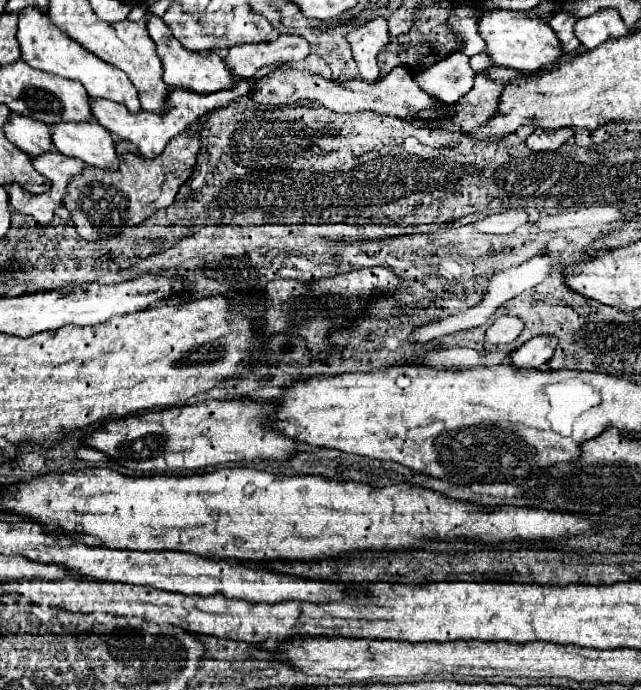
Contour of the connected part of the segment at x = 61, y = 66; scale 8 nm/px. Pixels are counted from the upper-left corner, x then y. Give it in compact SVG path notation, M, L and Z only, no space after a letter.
M35 7L23 9L19 13L17 41L19 41L19 49L21 49L21 59L25 63L29 63L31 67L47 71L47 73L55 73L65 79L79 81L87 89L89 97L123 103L133 113L141 111L137 89L131 85L129 77L123 77L123 71L115 69L113 65L101 61L99 57L95 57L93 53L83 49L77 41L67 37L67 33L61 33L61 29L47 17L47 13L39 13L39 9L35 9Z

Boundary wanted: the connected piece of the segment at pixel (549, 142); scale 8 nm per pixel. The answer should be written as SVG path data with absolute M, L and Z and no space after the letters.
M563 127L559 131L533 131L529 137L527 137L527 147L533 149L533 151L555 151L559 149L569 137L573 135L573 129L569 127Z

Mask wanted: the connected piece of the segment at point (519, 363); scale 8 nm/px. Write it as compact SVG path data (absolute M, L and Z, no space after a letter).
M535 337L511 353L511 365L517 369L539 369L551 359L555 351L555 337Z

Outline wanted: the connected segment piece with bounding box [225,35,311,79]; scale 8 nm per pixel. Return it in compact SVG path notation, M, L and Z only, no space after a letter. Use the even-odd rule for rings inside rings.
M279 35L279 39L271 43L255 43L255 45L247 43L233 49L229 51L225 63L231 71L243 75L245 79L251 79L255 71L265 65L283 65L291 61L301 61L311 53L307 39L299 35ZM233 49L241 49L239 59L235 61L231 59Z

